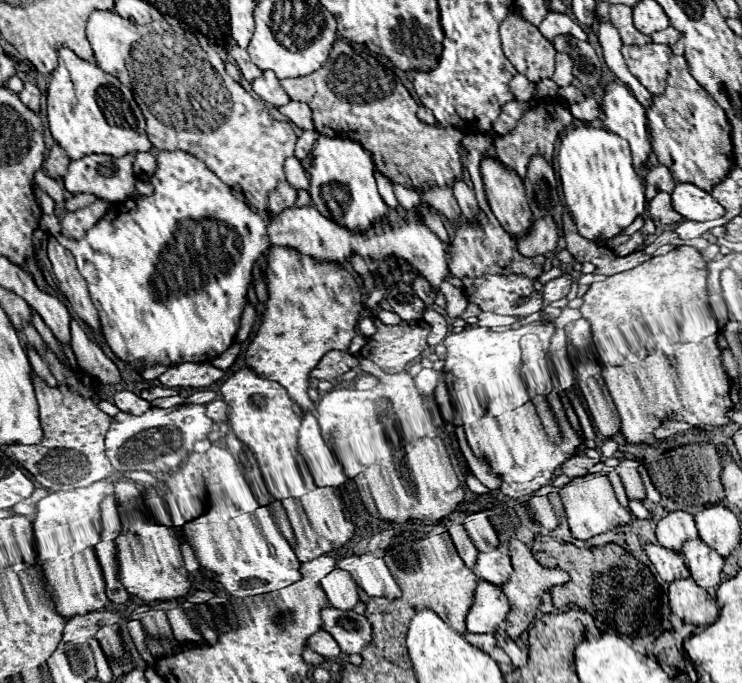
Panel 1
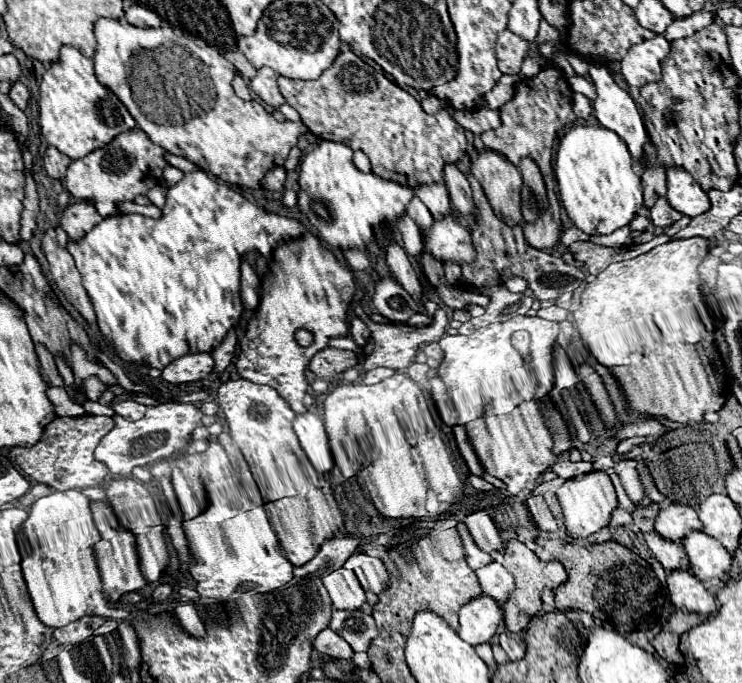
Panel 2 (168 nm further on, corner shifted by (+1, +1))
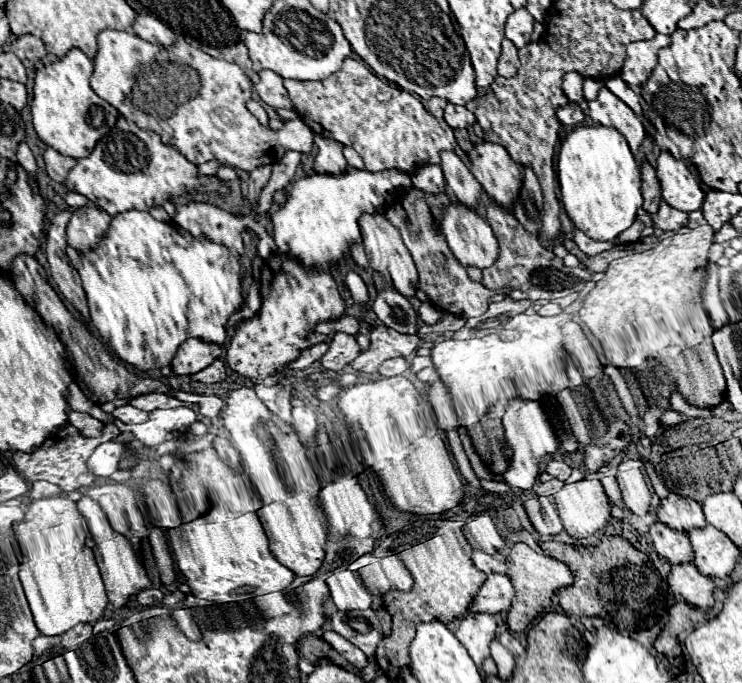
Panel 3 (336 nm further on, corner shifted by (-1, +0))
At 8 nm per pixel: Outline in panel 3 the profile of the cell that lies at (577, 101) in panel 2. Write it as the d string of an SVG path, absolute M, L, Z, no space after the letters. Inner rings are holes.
M571 102L571 104L567 104L565 108L557 108L557 118L559 118L563 124L577 126L577 124L581 124L581 122L583 122L585 112L581 110L581 106L579 106L579 104Z

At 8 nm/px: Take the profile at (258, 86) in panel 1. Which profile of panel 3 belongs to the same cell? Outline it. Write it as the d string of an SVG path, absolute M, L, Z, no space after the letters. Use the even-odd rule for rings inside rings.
M261 70L259 72L259 84L255 84L255 90L259 98L273 106L273 108L293 108L293 102L287 96L287 90L283 86L283 78L271 70Z

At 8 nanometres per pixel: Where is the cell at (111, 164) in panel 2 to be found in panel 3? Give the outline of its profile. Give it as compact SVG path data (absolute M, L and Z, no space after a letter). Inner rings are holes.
M121 116L121 120L117 120L113 132L109 136L101 138L87 158L77 160L77 164L69 170L65 186L71 192L79 192L79 194L87 196L95 206L105 210L109 216L115 216L115 214L125 212L125 210L149 210L151 206L161 206L165 200L169 200L173 196L179 196L183 192L189 192L189 190L197 190L197 192L219 190L219 192L225 192L225 188L223 188L223 184L217 176L197 178L197 166L195 164L191 164L175 148L165 146L155 132L141 130L135 122L125 120L123 116Z

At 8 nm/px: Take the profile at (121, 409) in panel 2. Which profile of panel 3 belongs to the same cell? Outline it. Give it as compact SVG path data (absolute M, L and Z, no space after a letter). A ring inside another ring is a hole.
M125 404L121 408L115 408L113 410L113 416L119 418L121 422L125 422L125 424L137 424L137 422L145 422L147 420L147 412L139 410L139 408L131 406L131 404Z

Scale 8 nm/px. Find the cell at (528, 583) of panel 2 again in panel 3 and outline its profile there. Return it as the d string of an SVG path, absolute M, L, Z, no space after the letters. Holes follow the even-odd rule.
M519 542L511 548L505 564L507 564L507 576L511 578L511 582L515 586L515 592L517 592L515 598L513 598L513 604L509 608L509 614L507 614L507 626L511 628L511 632L523 632L543 612L549 610L553 592L563 588L563 586L569 586L573 582L573 576L571 576L571 570L563 562L553 560L545 554L537 554L535 550L531 550L523 542Z

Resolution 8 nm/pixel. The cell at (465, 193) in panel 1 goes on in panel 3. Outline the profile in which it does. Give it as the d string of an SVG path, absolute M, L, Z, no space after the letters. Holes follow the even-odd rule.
M441 152L441 168L445 174L445 182L455 192L457 200L467 208L475 208L483 188L473 178L469 168L461 162L461 158L455 152Z

